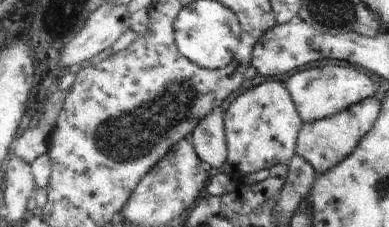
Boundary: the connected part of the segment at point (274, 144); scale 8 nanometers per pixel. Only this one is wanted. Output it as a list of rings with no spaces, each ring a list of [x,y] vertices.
[[[278,80],[262,82],[233,100],[223,114],[227,159],[225,164],[241,175],[287,163],[296,155],[296,141],[302,119],[288,90]]]

